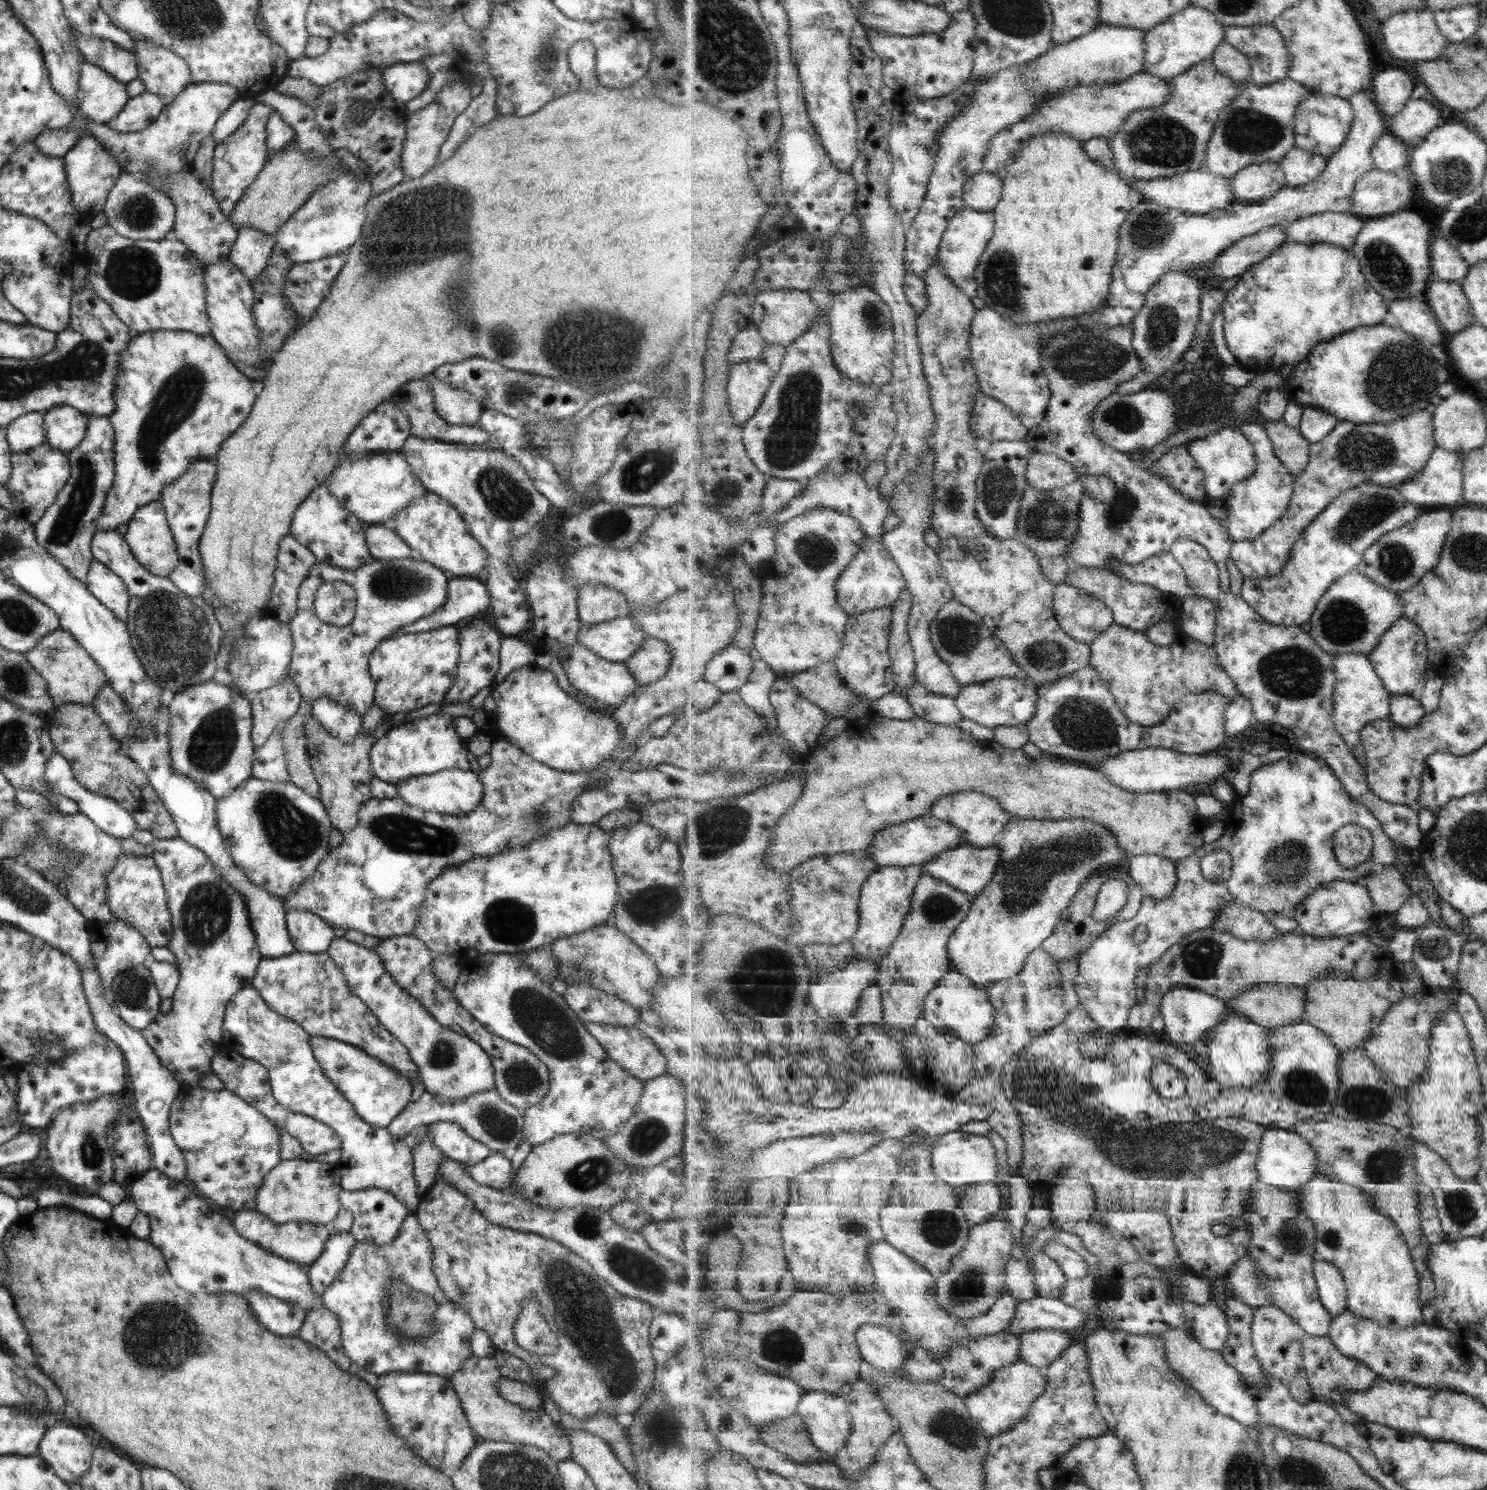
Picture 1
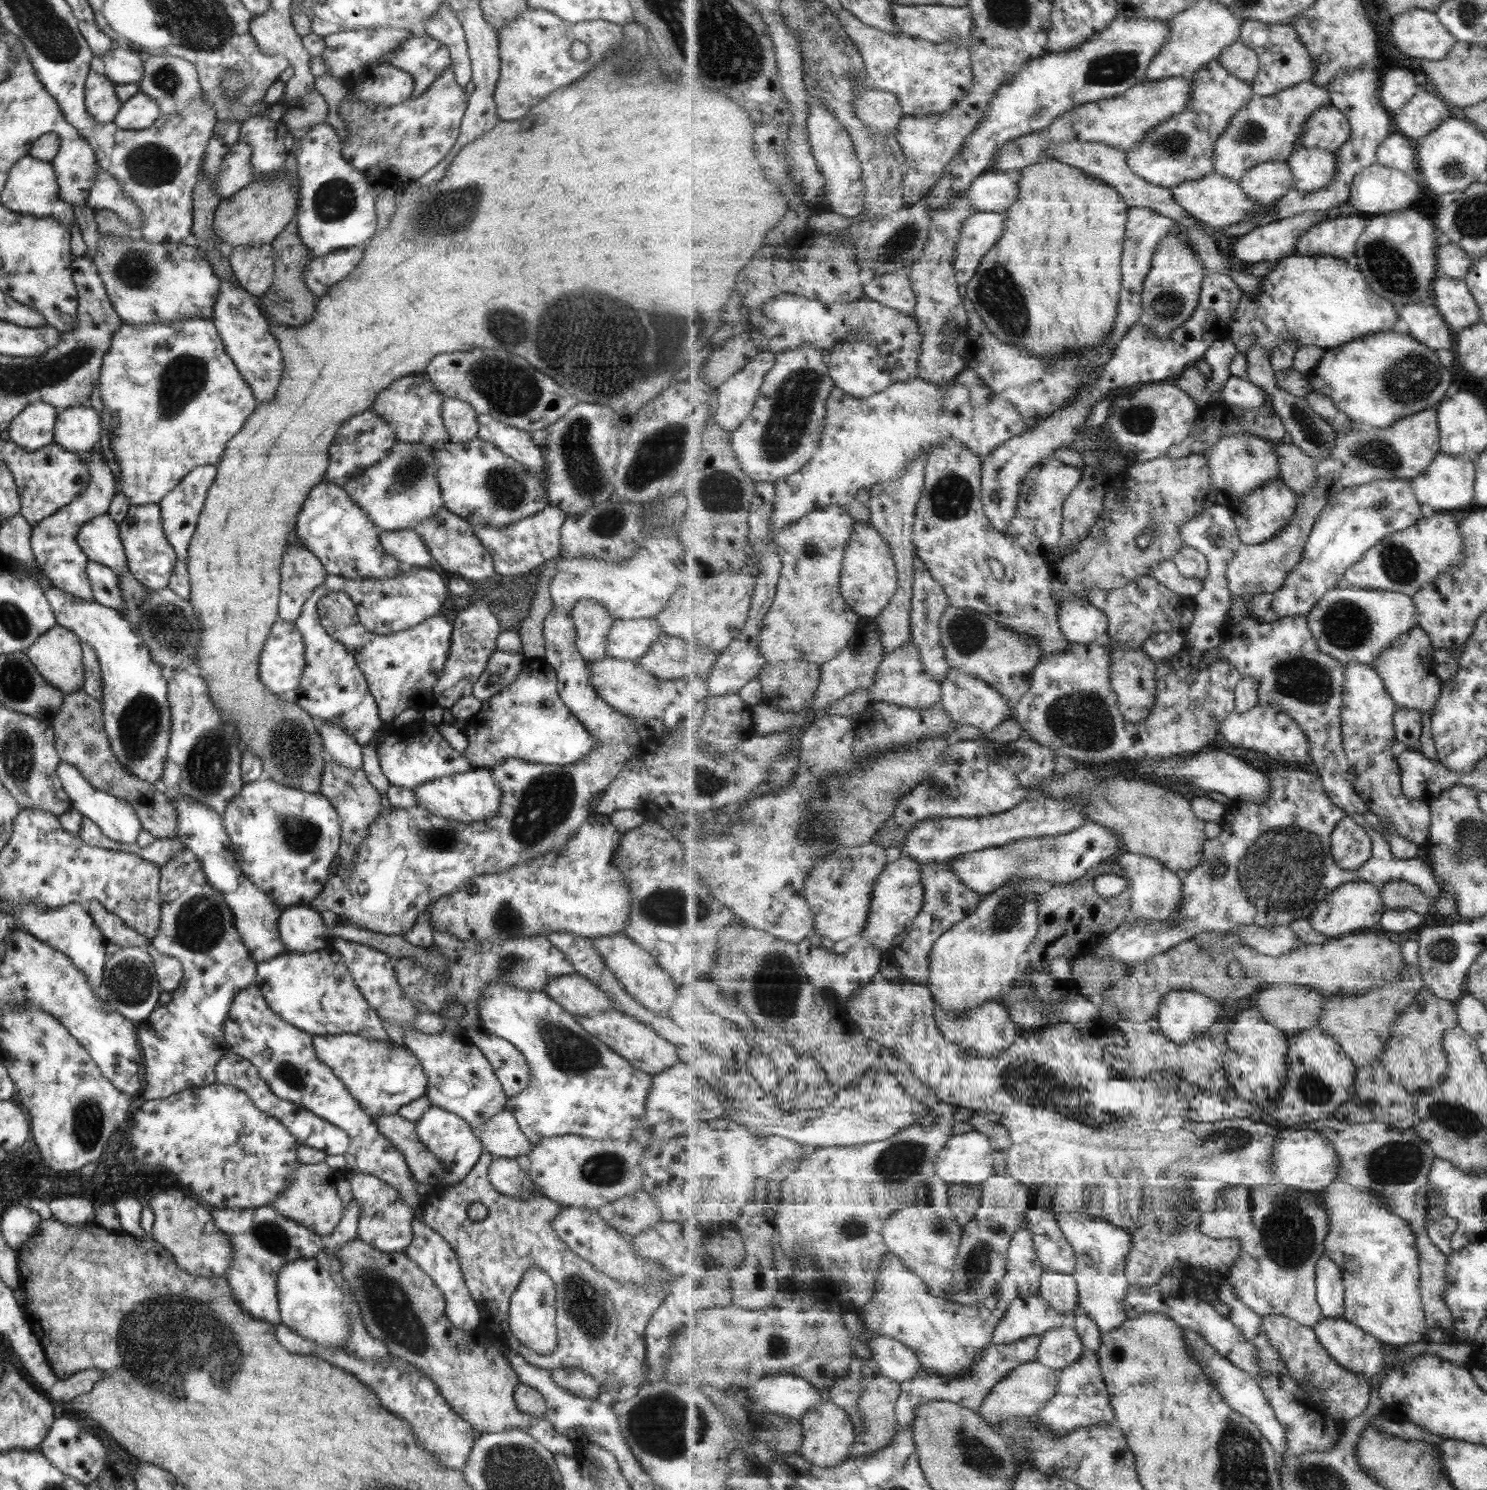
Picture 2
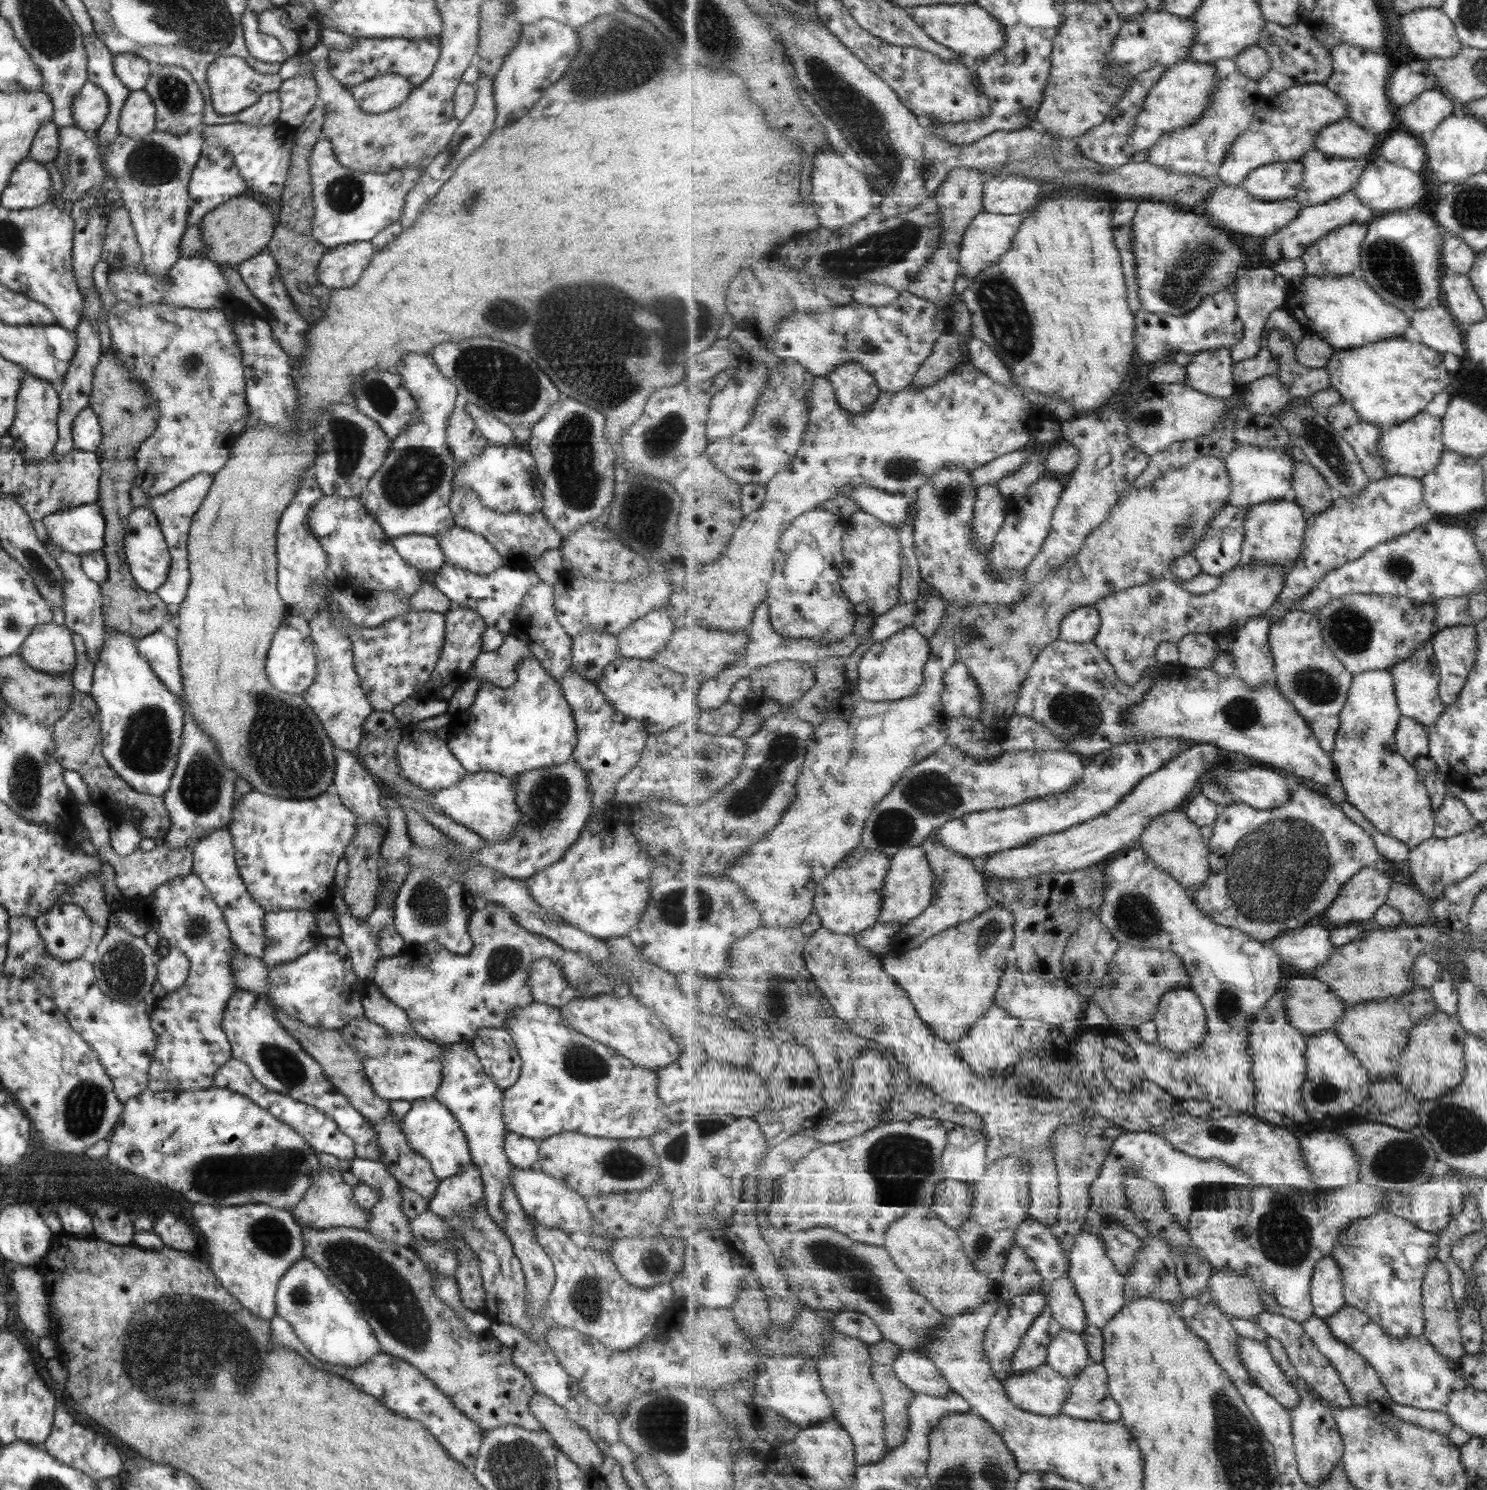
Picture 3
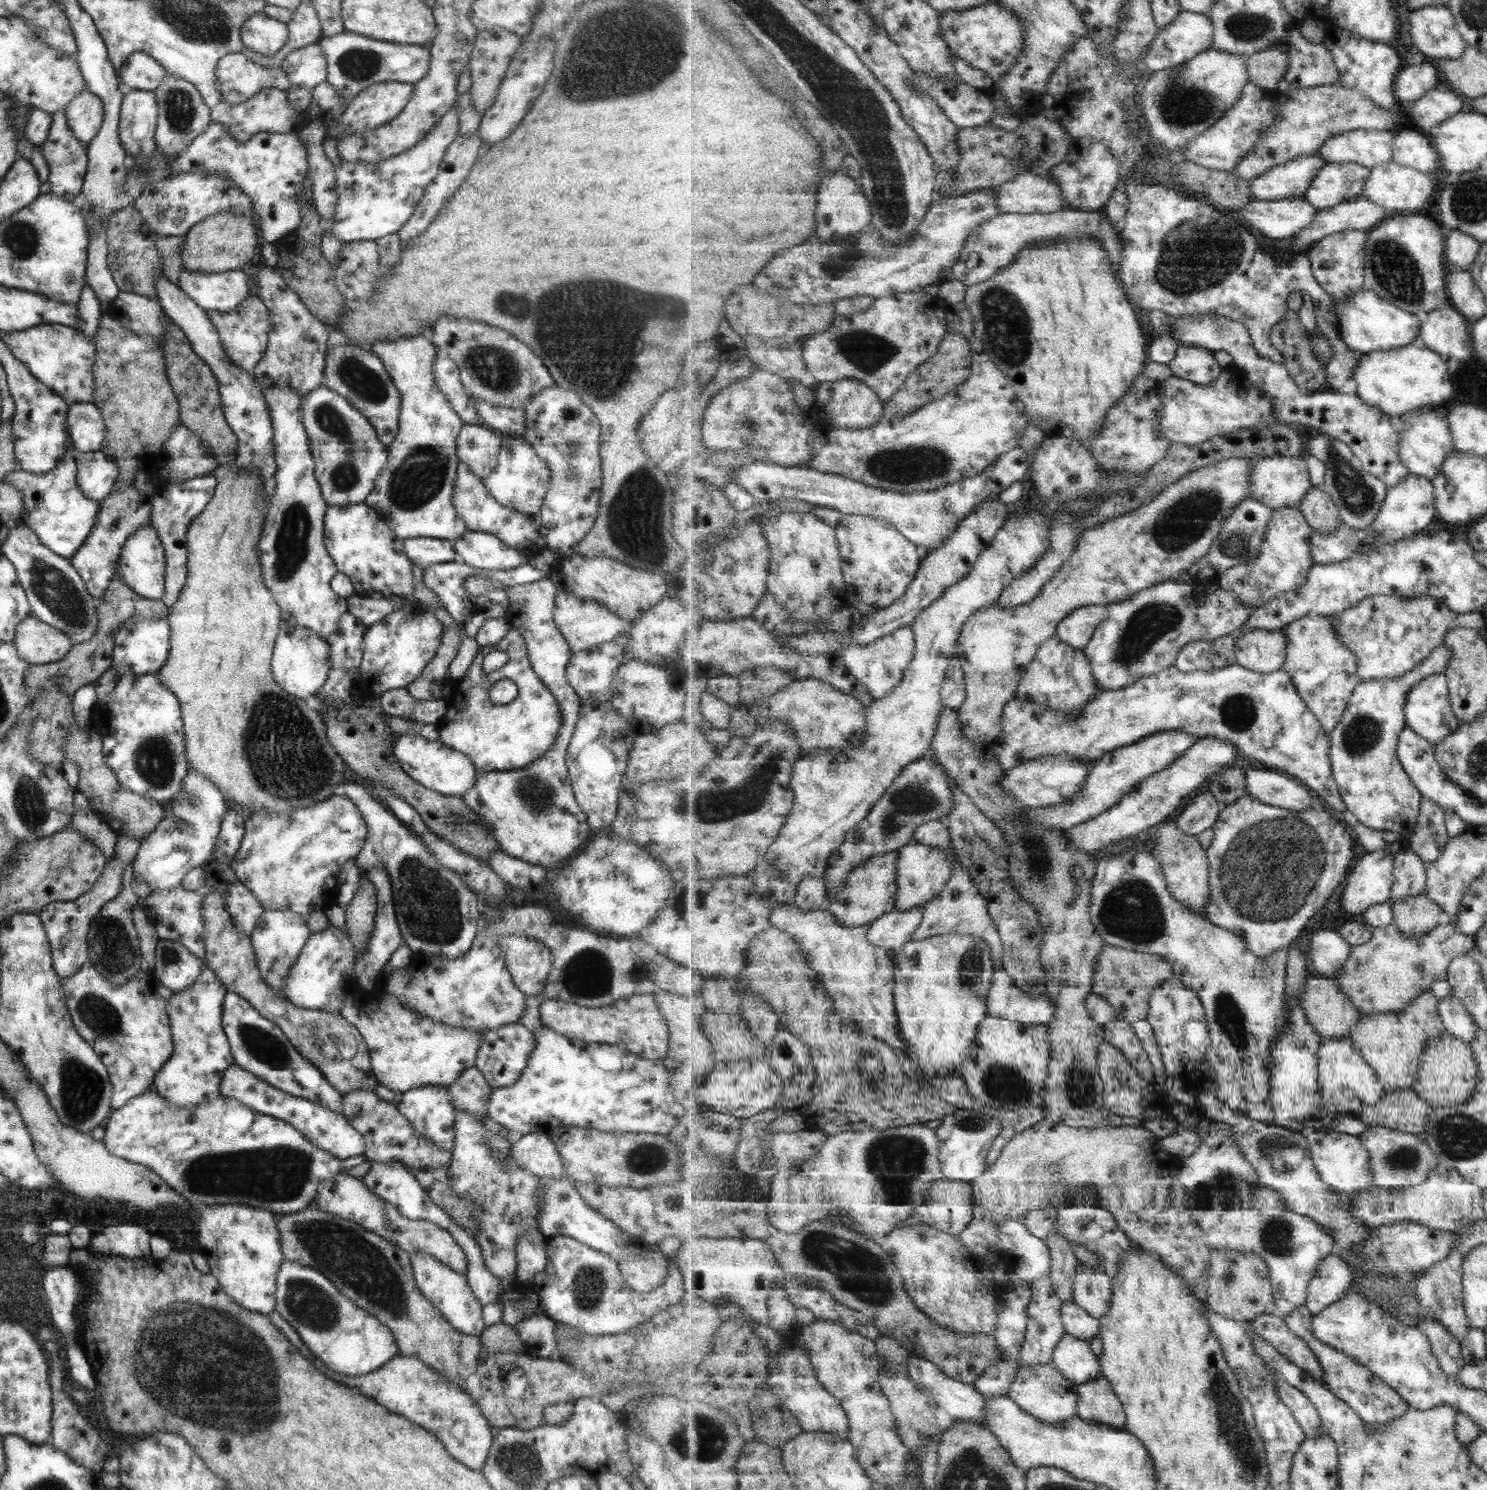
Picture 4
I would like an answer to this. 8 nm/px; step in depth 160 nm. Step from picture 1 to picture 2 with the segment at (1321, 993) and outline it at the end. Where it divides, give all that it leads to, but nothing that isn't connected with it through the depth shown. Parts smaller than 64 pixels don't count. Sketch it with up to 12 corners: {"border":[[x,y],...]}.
{"border":[[1422,973],[1361,995],[1324,998],[1318,1025],[1357,1067],[1382,1064]]}

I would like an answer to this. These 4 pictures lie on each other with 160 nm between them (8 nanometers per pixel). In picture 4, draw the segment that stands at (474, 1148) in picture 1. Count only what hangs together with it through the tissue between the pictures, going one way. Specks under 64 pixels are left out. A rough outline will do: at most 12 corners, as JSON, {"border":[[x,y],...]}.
{"border":[[423,1085],[395,1105],[417,1134],[452,1150],[446,1087]]}

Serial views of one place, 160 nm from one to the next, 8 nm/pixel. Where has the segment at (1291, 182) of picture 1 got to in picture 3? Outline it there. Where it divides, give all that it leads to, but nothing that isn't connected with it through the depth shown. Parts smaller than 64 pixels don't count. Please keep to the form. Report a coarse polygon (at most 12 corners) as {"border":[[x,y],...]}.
{"border":[[1319,149],[1301,160],[1303,207],[1352,190],[1370,157],[1341,159]]}

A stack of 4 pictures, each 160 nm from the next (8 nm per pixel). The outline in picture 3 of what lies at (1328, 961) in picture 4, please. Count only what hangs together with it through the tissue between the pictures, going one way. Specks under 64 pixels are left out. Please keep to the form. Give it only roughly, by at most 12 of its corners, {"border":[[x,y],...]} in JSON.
{"border":[[1330,930],[1285,931],[1273,942],[1283,962],[1307,973],[1333,956]]}

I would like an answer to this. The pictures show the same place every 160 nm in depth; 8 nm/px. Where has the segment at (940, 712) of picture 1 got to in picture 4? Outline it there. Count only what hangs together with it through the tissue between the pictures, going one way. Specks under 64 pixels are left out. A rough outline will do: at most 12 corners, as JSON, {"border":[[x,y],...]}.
{"border":[[913,627],[841,657],[874,700],[902,683],[916,657]]}

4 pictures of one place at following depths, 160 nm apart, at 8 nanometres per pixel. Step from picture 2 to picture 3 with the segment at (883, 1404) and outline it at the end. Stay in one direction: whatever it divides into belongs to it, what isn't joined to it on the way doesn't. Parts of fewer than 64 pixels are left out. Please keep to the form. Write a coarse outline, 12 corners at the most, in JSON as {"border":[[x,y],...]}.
{"border":[[874,1363],[884,1402],[885,1442],[906,1441],[915,1396],[892,1365]]}

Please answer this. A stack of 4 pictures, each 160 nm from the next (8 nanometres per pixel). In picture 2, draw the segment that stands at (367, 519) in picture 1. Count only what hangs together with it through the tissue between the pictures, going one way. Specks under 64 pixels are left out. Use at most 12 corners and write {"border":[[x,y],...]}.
{"border":[[396,440],[341,488],[381,531],[444,508],[431,446]]}

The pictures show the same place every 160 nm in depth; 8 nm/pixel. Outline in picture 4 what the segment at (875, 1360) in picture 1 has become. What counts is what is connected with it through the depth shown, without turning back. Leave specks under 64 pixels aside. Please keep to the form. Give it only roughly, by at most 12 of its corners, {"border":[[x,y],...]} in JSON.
{"border":[[915,1354],[912,1381],[953,1420],[979,1422],[986,1400],[974,1385],[951,1378]]}

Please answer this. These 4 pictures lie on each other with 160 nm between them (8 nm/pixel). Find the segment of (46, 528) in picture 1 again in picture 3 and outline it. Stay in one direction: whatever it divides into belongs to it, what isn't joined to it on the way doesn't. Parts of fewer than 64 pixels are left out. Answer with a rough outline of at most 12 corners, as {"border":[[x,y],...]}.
{"border":[[41,542],[59,565],[63,626],[95,664],[104,636],[98,584],[77,554]]}

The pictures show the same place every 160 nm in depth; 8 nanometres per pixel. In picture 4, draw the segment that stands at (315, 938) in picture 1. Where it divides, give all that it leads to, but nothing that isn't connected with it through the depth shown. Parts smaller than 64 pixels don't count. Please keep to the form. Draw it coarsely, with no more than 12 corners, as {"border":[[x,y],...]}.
{"border":[[263,911],[250,934],[261,980],[281,994],[311,933],[300,914]]}

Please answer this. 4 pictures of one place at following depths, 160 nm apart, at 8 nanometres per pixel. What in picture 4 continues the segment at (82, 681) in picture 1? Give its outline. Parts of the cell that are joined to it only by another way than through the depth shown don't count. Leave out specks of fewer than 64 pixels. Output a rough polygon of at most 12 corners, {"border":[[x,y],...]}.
{"border":[[32,614],[12,642],[30,665],[61,660],[72,645]]}

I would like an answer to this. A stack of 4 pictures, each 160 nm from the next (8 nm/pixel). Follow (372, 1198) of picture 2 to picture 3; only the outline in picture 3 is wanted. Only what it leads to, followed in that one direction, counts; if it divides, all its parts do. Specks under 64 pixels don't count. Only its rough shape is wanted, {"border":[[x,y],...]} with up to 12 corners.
{"border":[[354,1158],[347,1170],[377,1191],[365,1232],[410,1248],[399,1183],[383,1163]]}

